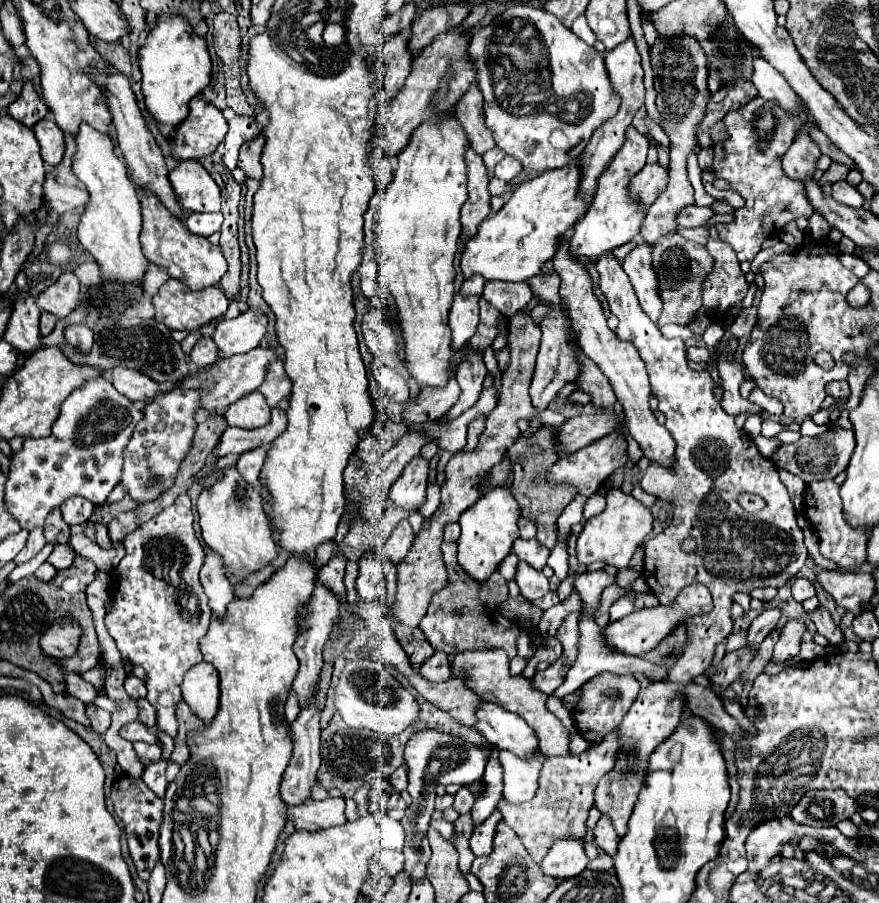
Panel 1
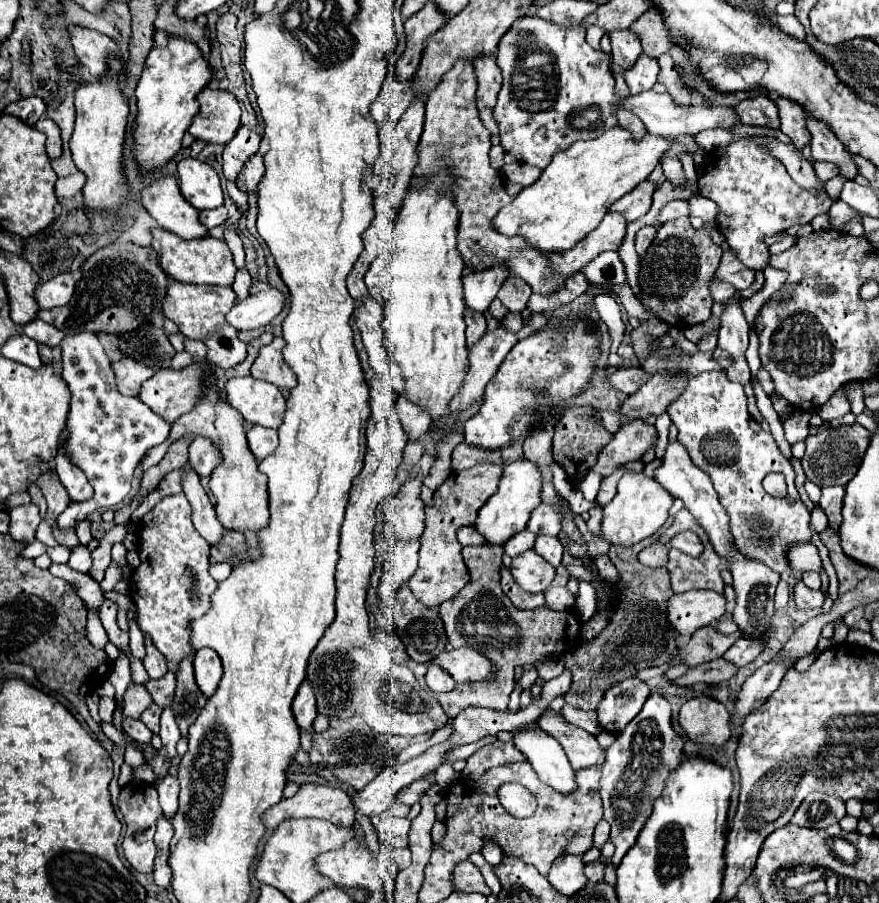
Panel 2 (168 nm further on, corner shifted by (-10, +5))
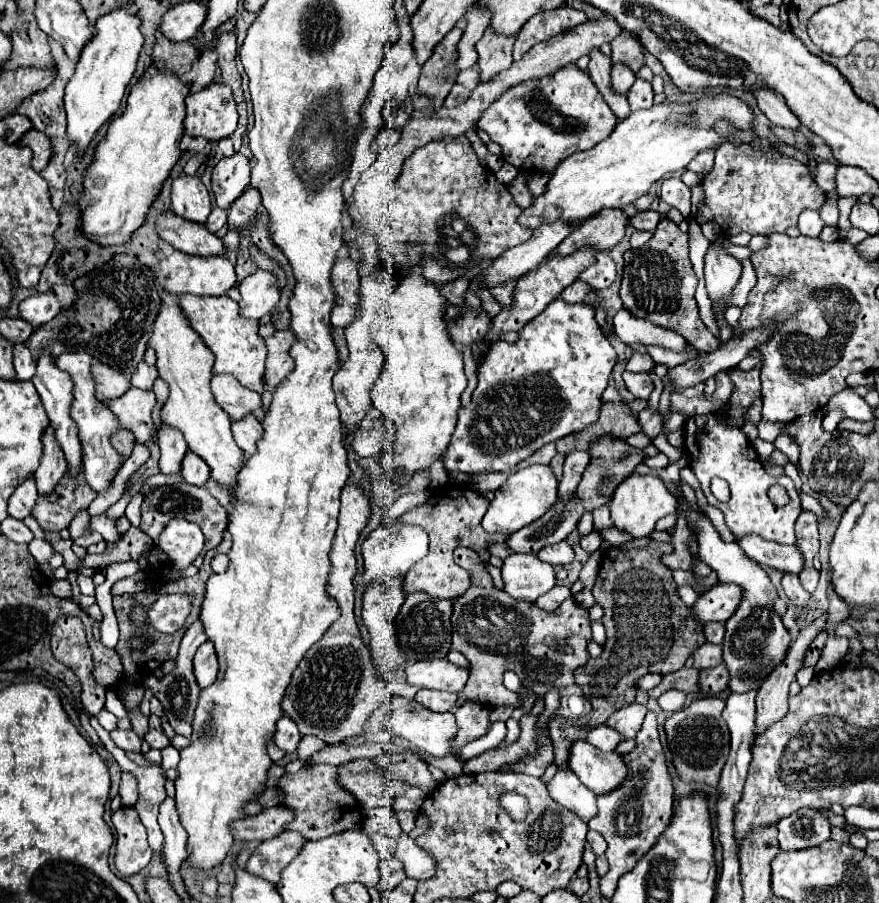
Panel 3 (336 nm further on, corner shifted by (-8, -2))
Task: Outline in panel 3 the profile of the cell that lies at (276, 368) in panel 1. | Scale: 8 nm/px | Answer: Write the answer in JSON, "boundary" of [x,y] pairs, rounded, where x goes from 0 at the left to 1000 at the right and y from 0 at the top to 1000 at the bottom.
{"boundary":[[[314,365],[309,372],[303,374],[305,396],[303,396],[303,425],[314,430],[334,405],[334,399],[330,396],[330,383],[337,379],[337,372],[330,365]]]}

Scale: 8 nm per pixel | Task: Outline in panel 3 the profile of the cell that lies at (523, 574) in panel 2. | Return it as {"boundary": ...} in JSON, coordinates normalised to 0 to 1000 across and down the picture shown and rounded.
{"boundary":[[[582,614],[571,627],[573,653],[587,664],[608,667],[633,647],[630,627],[614,622],[610,614]]]}

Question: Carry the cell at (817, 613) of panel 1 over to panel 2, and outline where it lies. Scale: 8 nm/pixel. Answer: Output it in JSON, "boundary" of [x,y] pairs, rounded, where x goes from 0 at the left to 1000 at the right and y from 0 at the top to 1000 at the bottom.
{"boundary":[[[912,643],[906,646],[903,650],[903,666],[906,666],[906,672],[908,674],[935,674],[937,666],[940,666],[940,659],[935,654],[926,654],[926,652],[919,652]]]}

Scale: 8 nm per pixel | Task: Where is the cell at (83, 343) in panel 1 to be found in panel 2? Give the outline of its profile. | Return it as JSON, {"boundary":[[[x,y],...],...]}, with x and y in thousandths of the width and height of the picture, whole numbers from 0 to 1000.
{"boundary":[[[93,367],[89,371],[77,371],[71,375],[68,386],[73,402],[71,417],[82,435],[77,457],[80,482],[71,495],[75,497],[75,506],[80,506],[82,515],[89,515],[107,539],[105,553],[93,557],[81,556],[66,573],[66,584],[78,587],[97,576],[107,564],[130,561],[148,546],[148,533],[155,515],[171,495],[191,486],[193,468],[184,466],[184,462],[162,449],[157,440],[134,435],[127,402],[109,369]]]}

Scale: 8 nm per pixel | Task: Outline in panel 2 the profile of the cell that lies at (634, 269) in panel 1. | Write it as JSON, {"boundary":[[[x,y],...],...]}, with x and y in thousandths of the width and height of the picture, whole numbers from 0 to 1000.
{"boundary":[[[733,251],[726,256],[724,260],[724,280],[730,285],[730,280],[735,280],[735,276],[739,274],[742,265],[746,262],[746,251]]]}

